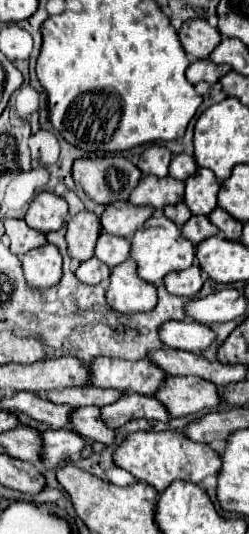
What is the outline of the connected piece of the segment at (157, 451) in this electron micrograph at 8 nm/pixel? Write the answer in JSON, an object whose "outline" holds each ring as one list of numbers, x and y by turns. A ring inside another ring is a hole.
{"outline":[[178,430,164,432,130,432,112,454,112,460,118,468,130,472,136,480,154,486,158,492,164,492,174,480,194,482,198,484,206,476,218,474,220,458,216,458,216,450,210,446,200,446,196,442,188,442]]}

